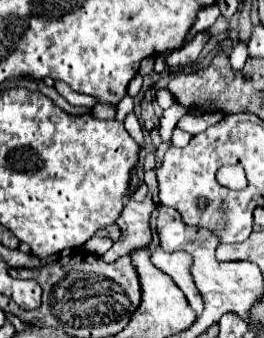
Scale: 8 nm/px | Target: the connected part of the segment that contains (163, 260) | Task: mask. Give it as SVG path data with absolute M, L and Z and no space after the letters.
M158 248L158 250L152 252L152 264L174 280L174 284L184 292L184 296L186 296L190 308L194 310L194 314L200 316L200 312L204 308L204 302L202 302L202 296L200 296L200 292L194 286L192 276L190 276L192 258L186 252L168 254L162 248Z

